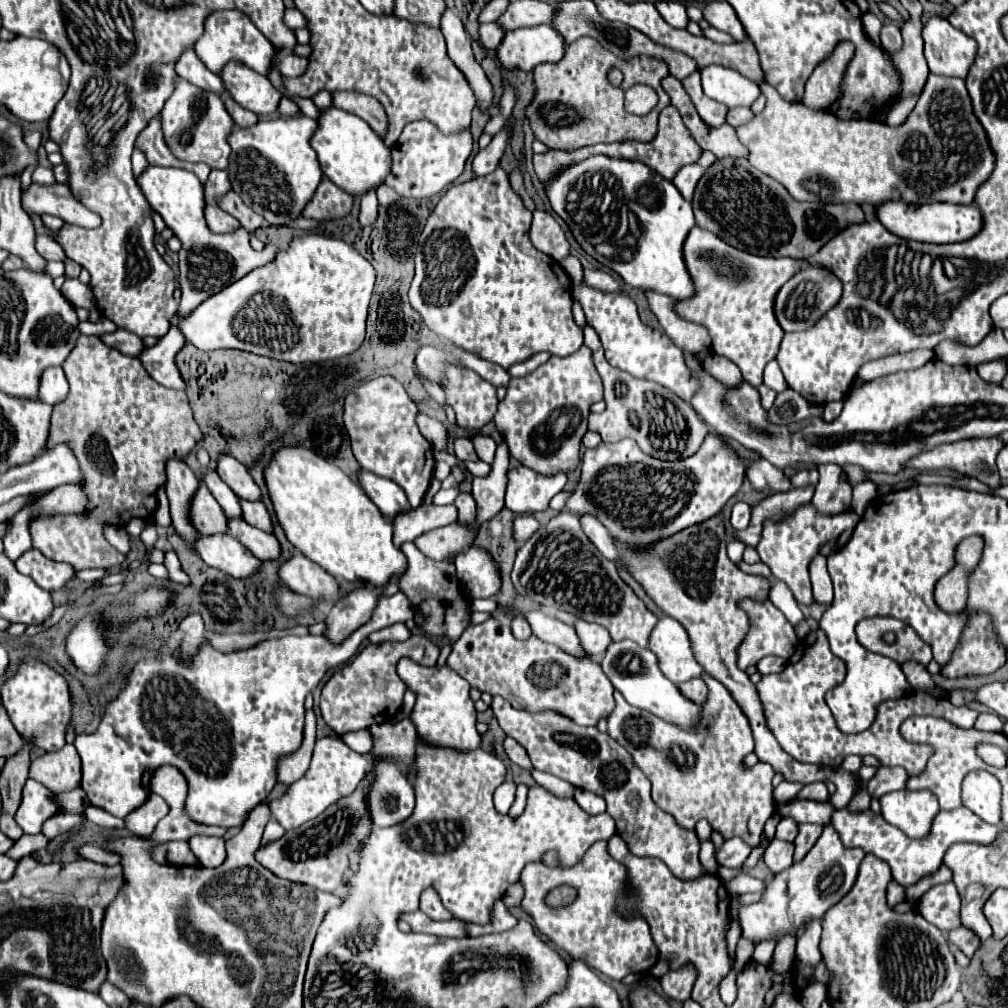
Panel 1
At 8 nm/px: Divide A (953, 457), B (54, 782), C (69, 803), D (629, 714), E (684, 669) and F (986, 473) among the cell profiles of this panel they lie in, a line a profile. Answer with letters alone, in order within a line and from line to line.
A F
B
C
D
E

